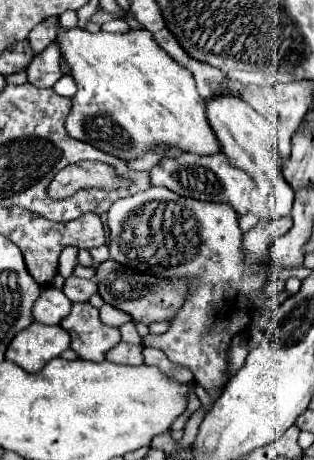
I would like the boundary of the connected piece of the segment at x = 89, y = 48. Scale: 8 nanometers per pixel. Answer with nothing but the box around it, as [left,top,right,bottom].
[58,27,220,161]

